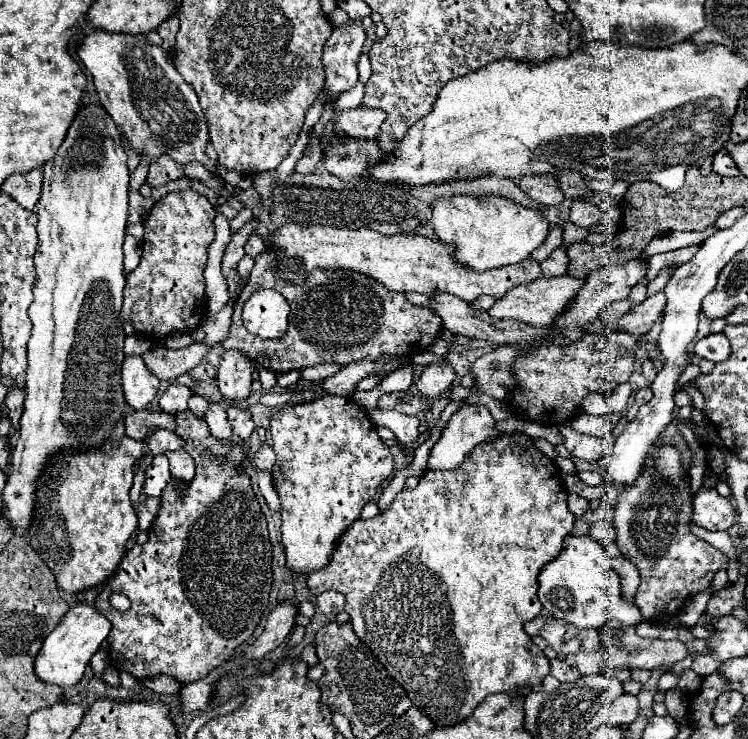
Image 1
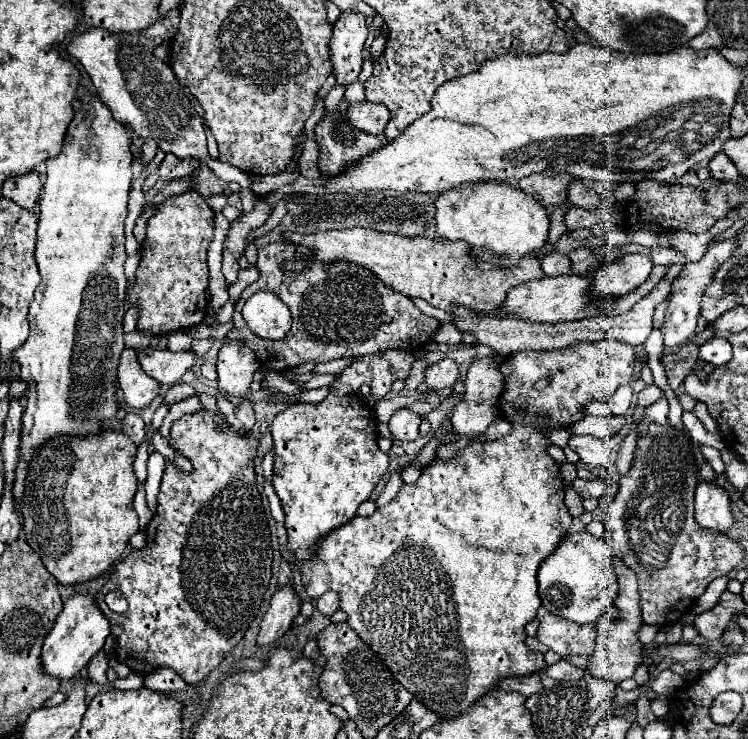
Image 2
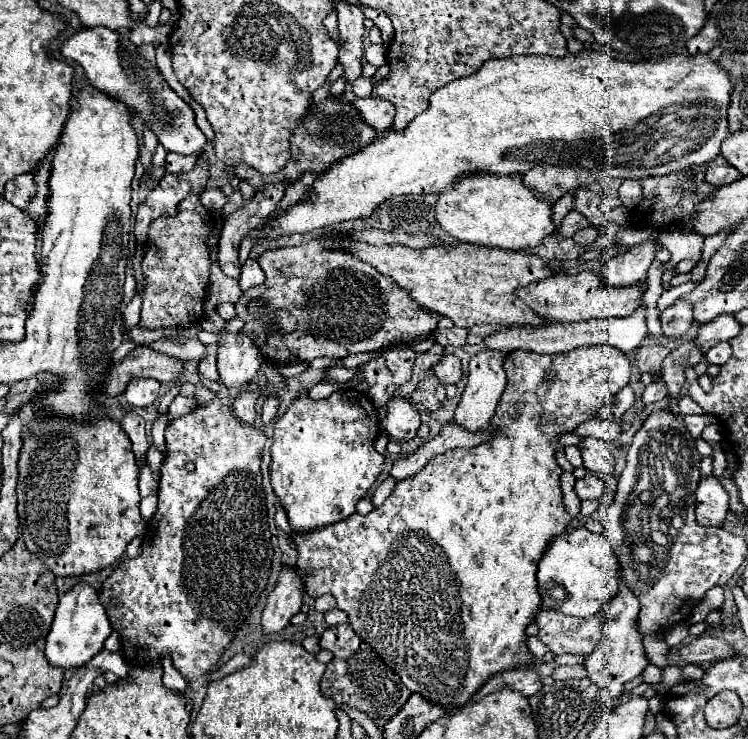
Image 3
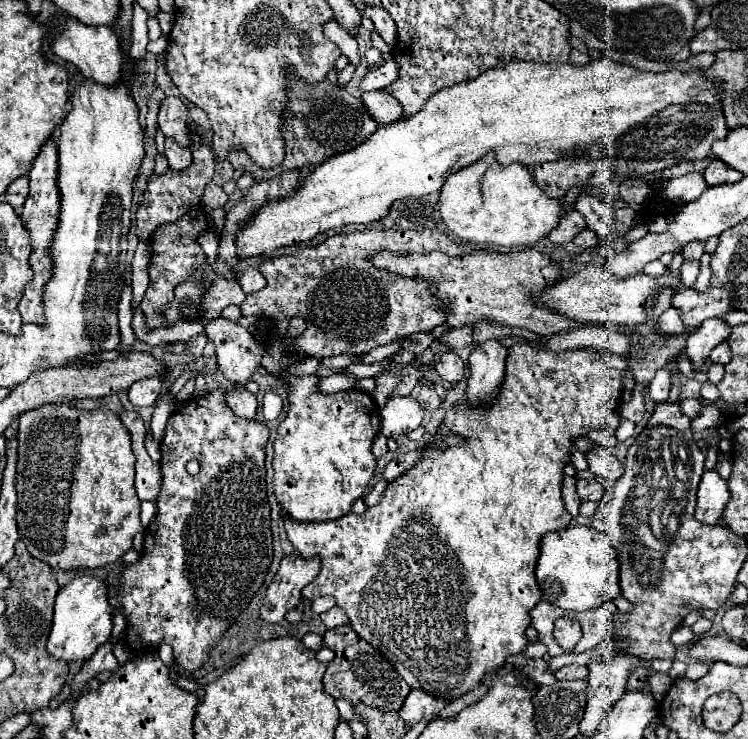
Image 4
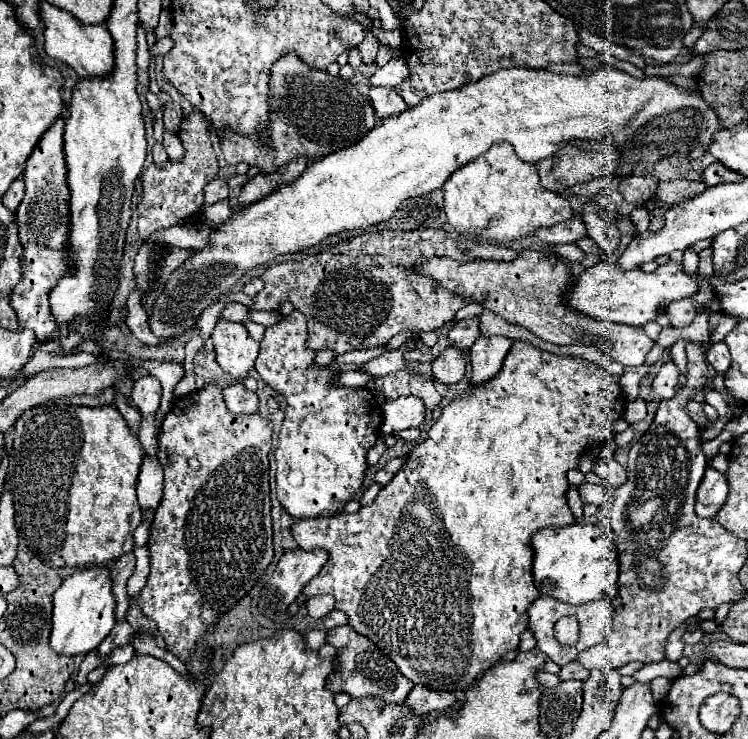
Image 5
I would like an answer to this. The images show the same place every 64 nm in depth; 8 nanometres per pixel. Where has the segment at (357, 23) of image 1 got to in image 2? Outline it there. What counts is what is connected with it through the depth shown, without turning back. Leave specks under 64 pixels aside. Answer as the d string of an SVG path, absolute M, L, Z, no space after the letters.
M342 12L334 24L334 36L330 40L330 60L334 64L334 74L338 84L348 86L358 80L362 72L362 50L368 36L364 24L364 14L360 12Z

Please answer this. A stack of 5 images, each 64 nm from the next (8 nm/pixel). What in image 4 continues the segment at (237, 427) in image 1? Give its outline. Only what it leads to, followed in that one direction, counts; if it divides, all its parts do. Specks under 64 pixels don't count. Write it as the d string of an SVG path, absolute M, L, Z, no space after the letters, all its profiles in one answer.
M242 386L240 388L232 388L232 390L226 392L226 404L240 418L254 418L256 416L256 408L258 408L256 394L248 392Z

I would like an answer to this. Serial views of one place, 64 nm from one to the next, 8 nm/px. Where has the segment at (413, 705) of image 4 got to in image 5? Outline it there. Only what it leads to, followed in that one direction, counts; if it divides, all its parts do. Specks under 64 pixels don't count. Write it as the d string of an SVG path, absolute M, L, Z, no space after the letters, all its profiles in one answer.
M414 686L414 690L408 694L406 702L412 706L416 714L428 714L436 710L446 710L456 702L454 692L440 692L440 690L430 690L424 686Z

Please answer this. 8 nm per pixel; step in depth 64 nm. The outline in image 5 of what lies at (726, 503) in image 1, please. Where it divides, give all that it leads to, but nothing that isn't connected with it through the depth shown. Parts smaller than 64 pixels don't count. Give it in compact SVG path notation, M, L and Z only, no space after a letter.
M708 466L704 478L698 486L696 514L700 518L714 518L716 512L720 510L720 506L726 502L726 496L728 496L726 474L722 474L722 472Z

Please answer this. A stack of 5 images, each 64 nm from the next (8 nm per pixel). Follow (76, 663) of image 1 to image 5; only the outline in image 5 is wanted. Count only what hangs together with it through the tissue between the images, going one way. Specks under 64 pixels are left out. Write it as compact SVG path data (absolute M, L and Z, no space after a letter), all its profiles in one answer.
M102 566L76 570L54 592L54 614L50 634L52 650L66 656L78 656L96 650L116 624L114 610L116 610L116 598L112 594L110 570Z

